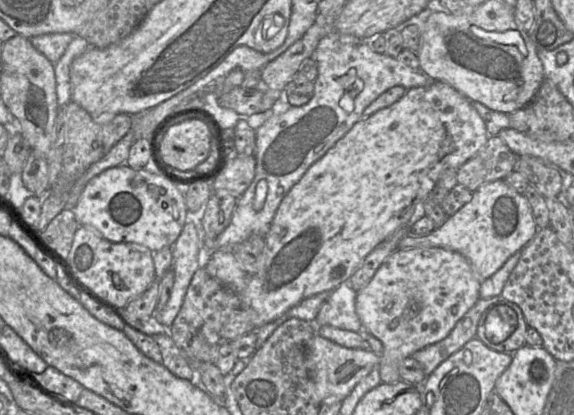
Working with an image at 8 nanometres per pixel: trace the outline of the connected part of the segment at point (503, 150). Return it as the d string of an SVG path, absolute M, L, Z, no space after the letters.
M490 135L486 144L472 158L457 169L458 184L474 192L480 186L504 179L509 173L515 171L518 158L519 156L512 152L498 135Z

